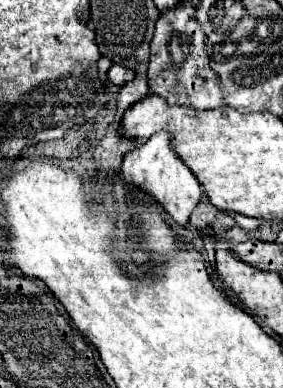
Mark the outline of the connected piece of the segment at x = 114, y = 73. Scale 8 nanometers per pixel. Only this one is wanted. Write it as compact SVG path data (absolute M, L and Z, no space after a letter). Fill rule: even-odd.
M114 64L114 66L108 70L108 80L110 80L112 84L122 86L122 84L134 80L134 72L128 70L128 68L124 68L124 66L120 66L120 64Z

